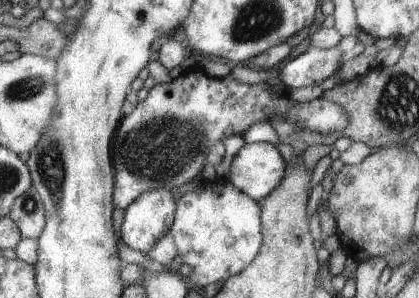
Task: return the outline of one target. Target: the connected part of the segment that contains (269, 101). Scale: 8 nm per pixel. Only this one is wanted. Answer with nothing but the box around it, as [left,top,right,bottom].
[110,69,348,209]

